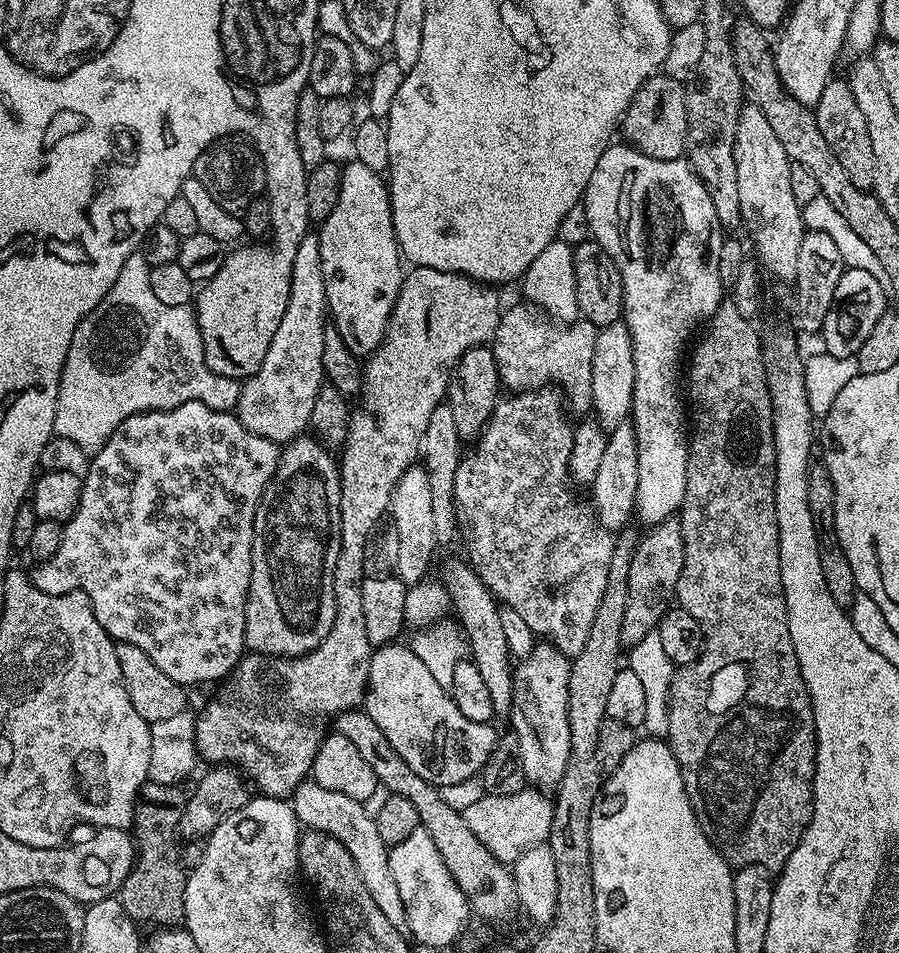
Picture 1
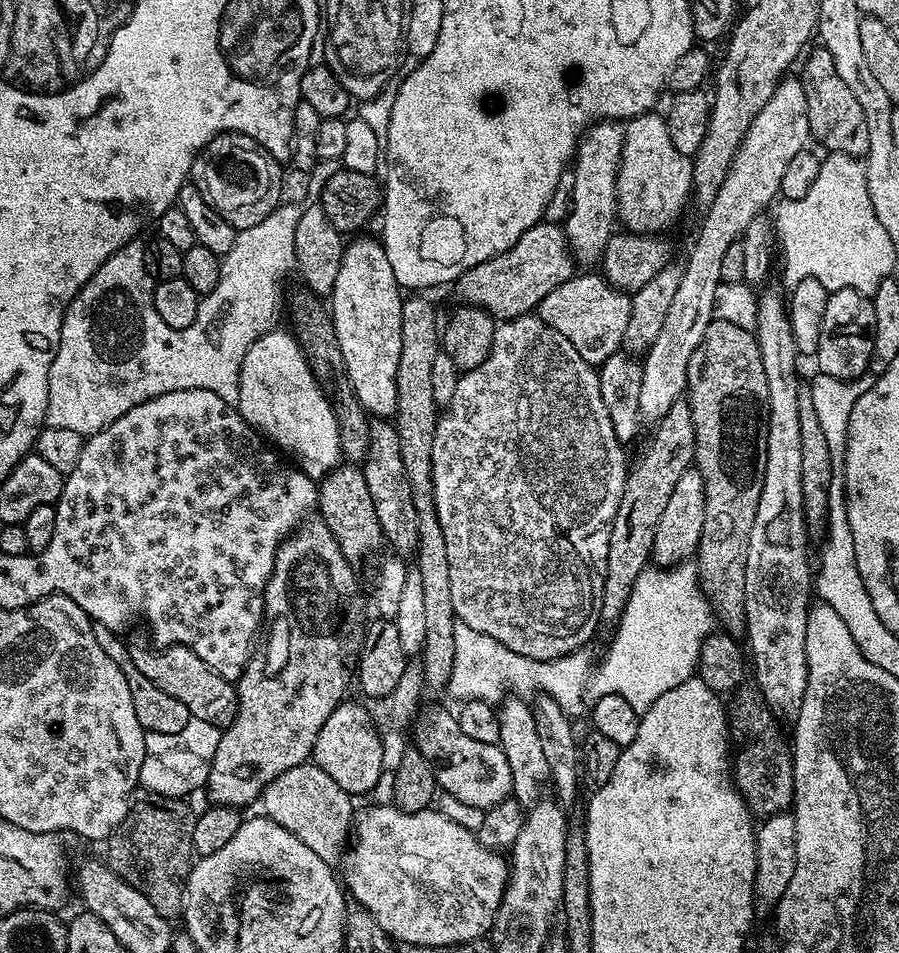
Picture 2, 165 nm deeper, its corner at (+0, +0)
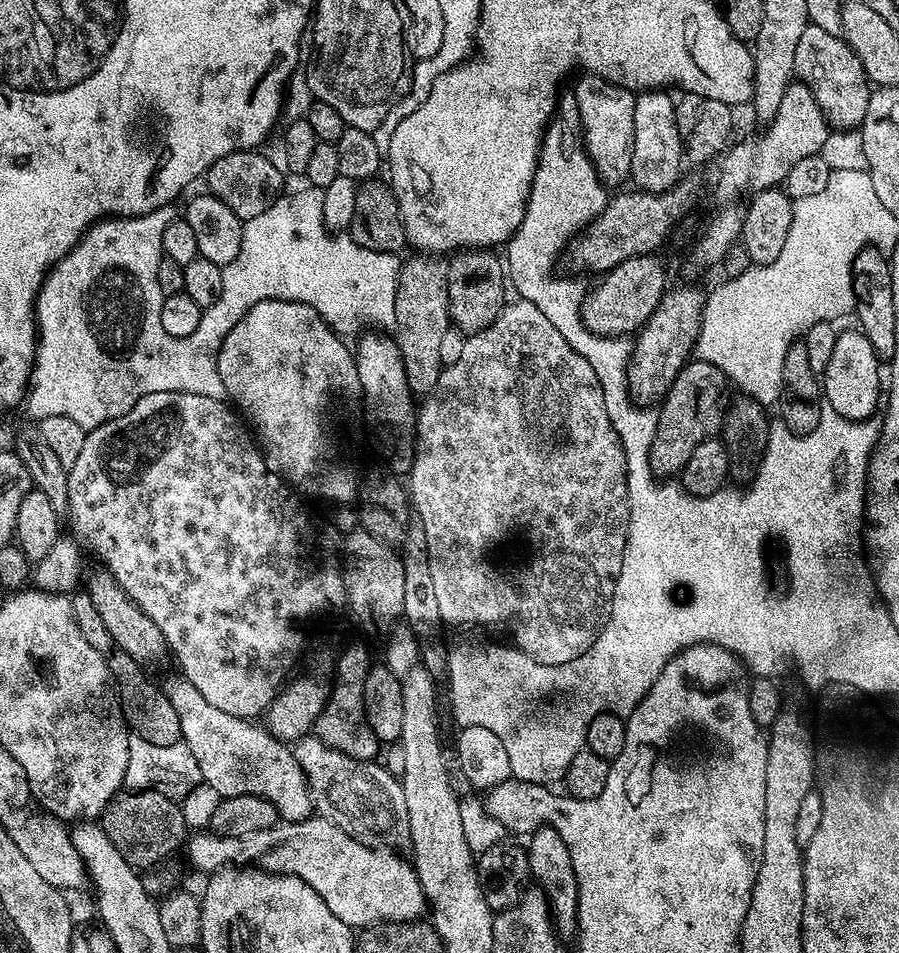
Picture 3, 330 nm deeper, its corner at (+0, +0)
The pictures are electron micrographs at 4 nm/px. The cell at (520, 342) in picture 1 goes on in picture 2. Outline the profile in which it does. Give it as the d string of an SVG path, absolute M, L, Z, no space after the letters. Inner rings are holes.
M573 274L562 286L554 286L546 298L542 298L538 315L546 326L556 328L593 366L605 364L611 356L621 351L626 322L630 322L630 306L632 297L627 292L619 292L613 284L609 284L603 275L580 276Z

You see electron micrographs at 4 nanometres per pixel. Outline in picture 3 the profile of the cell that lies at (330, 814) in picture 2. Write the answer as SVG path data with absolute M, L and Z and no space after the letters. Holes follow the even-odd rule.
M182 674L168 676L162 680L166 698L178 713L182 722L181 741L194 754L198 762L200 779L214 786L220 797L254 794L266 798L274 806L281 821L307 820L313 815L312 795L308 789L308 775L298 766L293 751L285 741L272 735L267 727L243 720L234 714L225 714L210 706L198 690Z

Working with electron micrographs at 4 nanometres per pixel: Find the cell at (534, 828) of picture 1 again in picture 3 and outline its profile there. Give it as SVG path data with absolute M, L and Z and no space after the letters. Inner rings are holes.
M317 815L307 820L277 822L270 830L258 830L258 834L242 840L200 830L187 841L186 856L187 852L189 862L203 874L229 866L255 866L302 878L330 906L330 914L342 918L353 930L385 920L418 920L426 912L424 887L409 861L407 864L395 851L358 842L334 822Z

